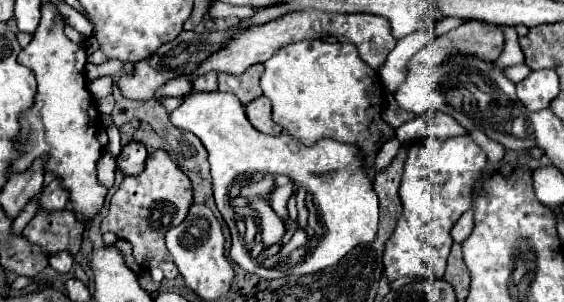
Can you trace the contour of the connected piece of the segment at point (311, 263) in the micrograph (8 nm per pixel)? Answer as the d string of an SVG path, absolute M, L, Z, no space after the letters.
M220 90L188 94L184 98L184 104L170 114L170 120L176 128L184 128L196 134L204 144L204 148L208 150L216 208L220 210L232 236L232 246L228 256L242 270L256 274L260 278L268 278L268 270L250 258L250 252L246 250L246 244L236 230L234 210L226 200L228 188L234 182L234 178L238 178L238 174L252 174L252 172L264 172L264 174L268 172L272 176L284 174L296 186L302 186L312 194L320 214L320 222L324 226L324 236L320 244L308 250L304 260L296 266L300 274L314 274L318 270L324 270L340 262L352 248L372 242L372 234L378 228L378 198L376 192L372 190L372 180L364 170L364 158L356 144L344 144L332 138L324 138L314 146L304 146L302 142L296 142L296 138L290 138L286 132L278 136L266 136L248 122L240 100L234 94Z

